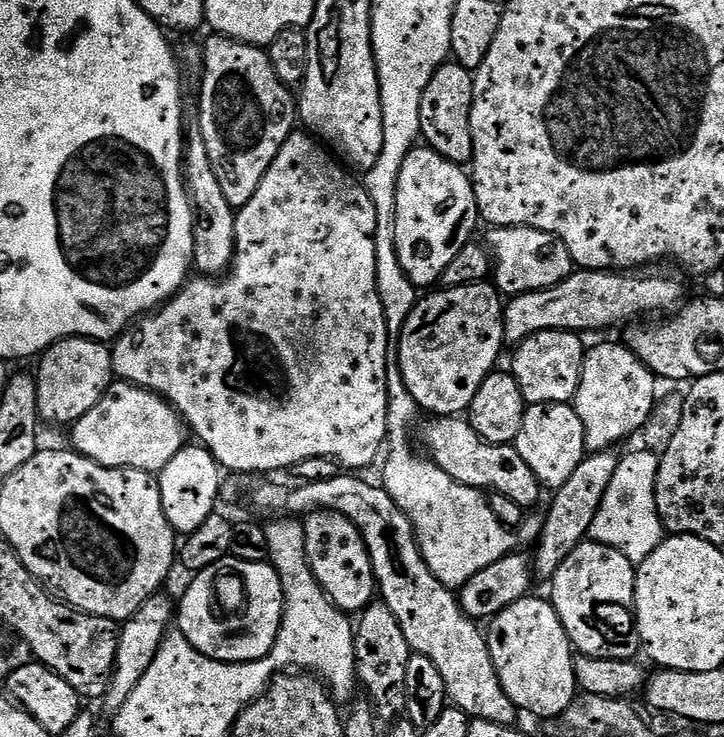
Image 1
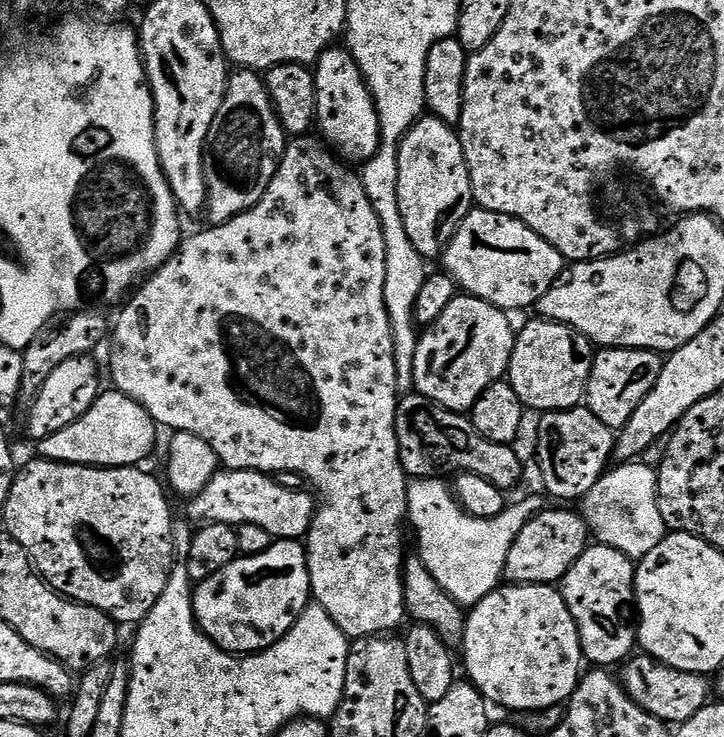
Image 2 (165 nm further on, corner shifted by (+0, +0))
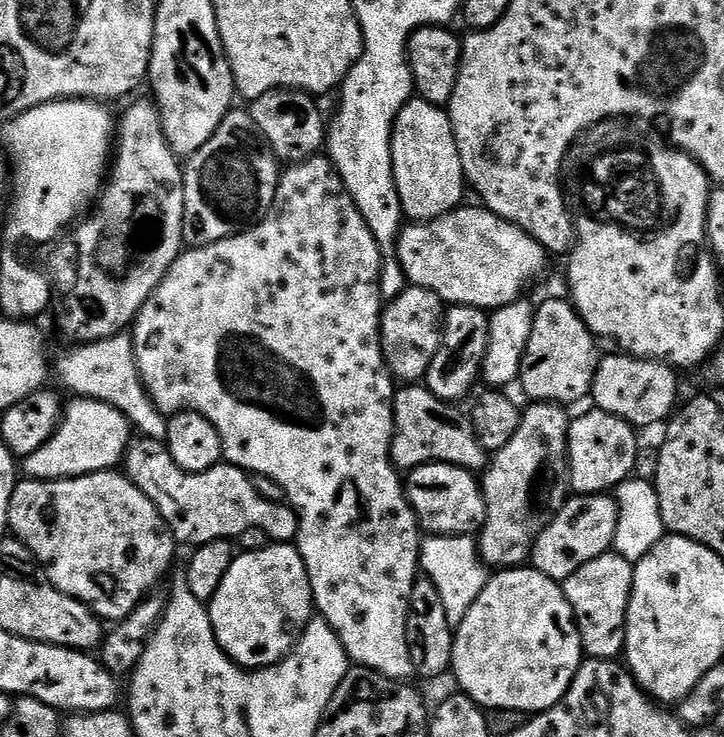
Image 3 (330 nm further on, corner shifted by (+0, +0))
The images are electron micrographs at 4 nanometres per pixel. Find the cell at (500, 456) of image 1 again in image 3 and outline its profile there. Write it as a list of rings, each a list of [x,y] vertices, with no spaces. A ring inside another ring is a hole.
[[[404,386],[395,393],[391,458],[397,469],[411,470],[431,463],[453,464],[473,474],[487,469],[489,452],[478,442],[471,419],[456,408],[449,401],[439,400],[427,386]]]

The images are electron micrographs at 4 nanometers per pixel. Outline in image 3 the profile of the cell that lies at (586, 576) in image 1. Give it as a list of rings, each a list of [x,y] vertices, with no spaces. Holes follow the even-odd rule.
[[[610,551],[605,556],[586,562],[568,580],[563,581],[564,596],[570,602],[580,631],[580,647],[585,657],[593,660],[616,660],[623,653],[628,603],[632,597],[633,561]]]

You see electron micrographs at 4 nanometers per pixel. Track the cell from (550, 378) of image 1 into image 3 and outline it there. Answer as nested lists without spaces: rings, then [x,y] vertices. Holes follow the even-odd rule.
[[[567,299],[548,300],[535,309],[530,330],[530,342],[522,358],[518,384],[524,387],[529,401],[569,406],[587,397],[592,390],[594,374],[602,359],[596,353],[597,337],[584,324]]]

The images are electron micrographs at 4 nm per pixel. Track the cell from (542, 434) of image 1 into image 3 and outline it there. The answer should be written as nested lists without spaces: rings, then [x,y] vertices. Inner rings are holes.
[[[593,407],[568,425],[568,483],[573,493],[582,496],[611,493],[629,479],[636,471],[636,455],[641,445],[636,441],[637,429],[614,414],[606,414],[601,408]]]

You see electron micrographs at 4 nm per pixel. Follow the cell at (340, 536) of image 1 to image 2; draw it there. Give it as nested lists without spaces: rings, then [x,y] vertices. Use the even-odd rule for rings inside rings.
[[[296,138],[285,147],[284,157],[280,160],[278,170],[274,174],[270,186],[266,186],[266,194],[262,194],[262,198],[253,208],[246,210],[242,214],[238,214],[238,218],[234,218],[230,222],[205,227],[205,232],[196,232],[189,240],[187,237],[187,239],[181,243],[180,247],[176,249],[176,253],[173,254],[157,272],[153,272],[151,276],[147,277],[147,279],[131,293],[130,299],[119,309],[119,311],[121,310],[120,317],[117,318],[116,324],[114,320],[114,327],[110,332],[112,357],[109,358],[108,364],[112,367],[112,380],[116,383],[113,384],[115,391],[126,394],[130,398],[134,398],[134,402],[138,402],[148,411],[150,418],[156,421],[161,429],[172,428],[171,431],[173,433],[189,432],[190,434],[198,434],[198,438],[202,438],[202,442],[206,442],[212,447],[221,465],[227,466],[229,471],[259,471],[265,474],[275,474],[278,472],[296,473],[307,483],[312,482],[313,486],[311,485],[311,487],[318,494],[320,492],[321,496],[325,499],[325,504],[328,506],[332,505],[334,500],[338,499],[339,496],[350,496],[346,500],[346,508],[324,508],[320,506],[317,507],[316,514],[312,517],[312,527],[309,528],[306,537],[306,551],[308,554],[308,569],[310,570],[312,594],[315,603],[321,604],[321,606],[324,607],[326,614],[330,614],[330,618],[334,618],[334,622],[344,631],[345,636],[349,638],[359,638],[362,636],[392,634],[395,633],[395,628],[398,627],[403,620],[406,620],[406,609],[404,607],[404,561],[406,559],[406,551],[404,552],[404,528],[406,529],[406,521],[408,518],[408,486],[410,477],[408,473],[405,472],[402,462],[400,461],[400,447],[398,446],[396,430],[396,412],[400,401],[400,393],[397,390],[397,367],[394,366],[394,342],[392,341],[392,331],[390,330],[390,318],[388,317],[386,302],[384,301],[384,291],[386,290],[386,242],[384,241],[382,230],[380,229],[378,214],[374,214],[374,206],[370,206],[370,202],[368,201],[363,179],[361,179],[357,173],[355,176],[355,174],[352,173],[355,171],[353,171],[345,161],[333,155],[319,139],[316,139],[317,141],[312,139],[313,138]]]

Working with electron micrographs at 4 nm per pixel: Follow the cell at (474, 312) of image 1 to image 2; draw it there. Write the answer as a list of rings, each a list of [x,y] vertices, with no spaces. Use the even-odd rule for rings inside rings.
[[[457,294],[442,310],[442,314],[433,324],[427,325],[419,333],[418,350],[414,354],[415,391],[421,396],[430,398],[433,404],[449,408],[451,412],[471,413],[478,398],[490,385],[505,379],[510,358],[514,354],[517,329],[512,328],[512,320],[507,311],[477,296]]]

